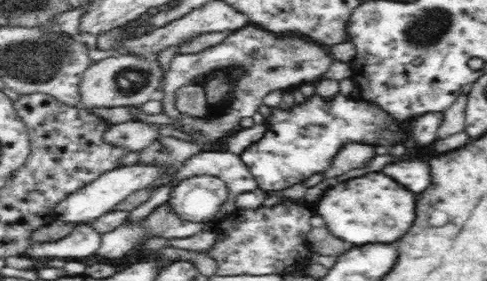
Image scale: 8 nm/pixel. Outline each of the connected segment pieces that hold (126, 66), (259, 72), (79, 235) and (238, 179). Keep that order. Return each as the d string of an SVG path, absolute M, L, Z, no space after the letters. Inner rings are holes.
M113 55L95 62L79 81L78 105L88 110L140 106L157 96L156 90L162 78L163 72L156 60L142 62L133 58L132 55Z
M247 24L230 34L222 44L195 54L176 54L170 70L163 80L164 113L186 126L198 126L210 143L230 135L238 127L238 121L254 116L264 104L264 98L274 90L284 90L302 83L311 84L315 78L330 70L337 57L329 46L296 34L276 33L262 27Z
M92 223L86 224L77 224L72 227L70 234L68 236L64 236L64 238L59 238L54 242L46 242L46 244L40 244L40 246L36 246L32 251L32 256L37 259L40 257L51 257L51 258L61 258L65 260L76 259L76 258L86 258L94 254L99 246L101 245L101 238L103 234L98 231Z
M232 151L226 152L202 152L187 158L176 170L177 178L176 180L183 179L191 176L215 176L216 178L221 178L225 185L227 186L227 198L229 205L232 205L238 201L238 196L241 194L250 192L258 187L258 183L248 167L243 163L239 154Z

